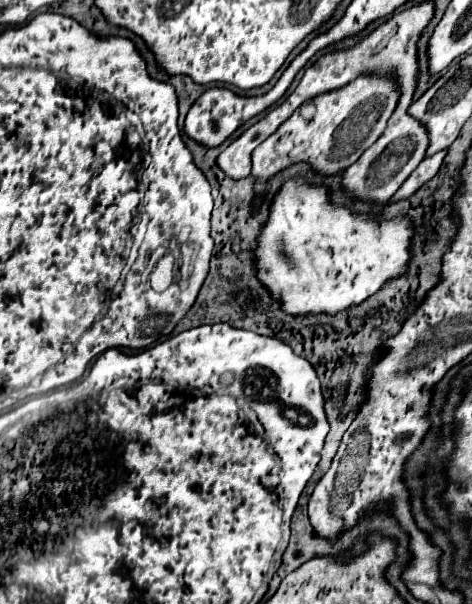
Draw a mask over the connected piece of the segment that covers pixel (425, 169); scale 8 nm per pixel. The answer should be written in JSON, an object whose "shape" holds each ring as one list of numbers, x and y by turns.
{"shape":[[446,150,434,154,432,158,426,158,420,162,420,166,410,174,410,178,398,188,398,192,394,194,394,198,390,198,390,204,396,202,396,200,404,200,404,198,410,198,420,186,424,186,424,182,428,182,440,168,442,164,442,158,446,156]]}

